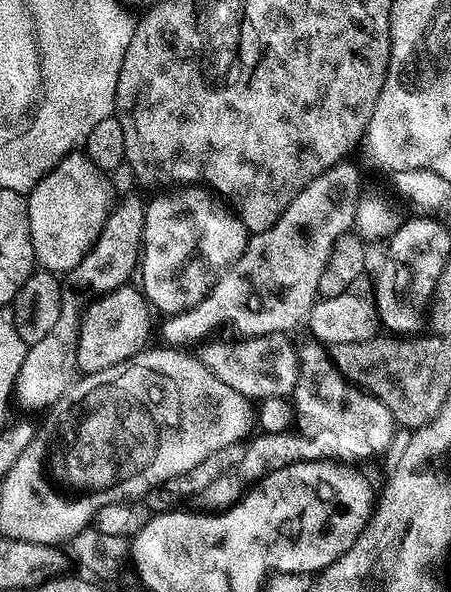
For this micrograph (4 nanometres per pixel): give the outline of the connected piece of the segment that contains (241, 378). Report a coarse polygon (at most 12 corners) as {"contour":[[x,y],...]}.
{"contour":[[287,334],[205,342],[198,357],[253,401],[291,396]]}

